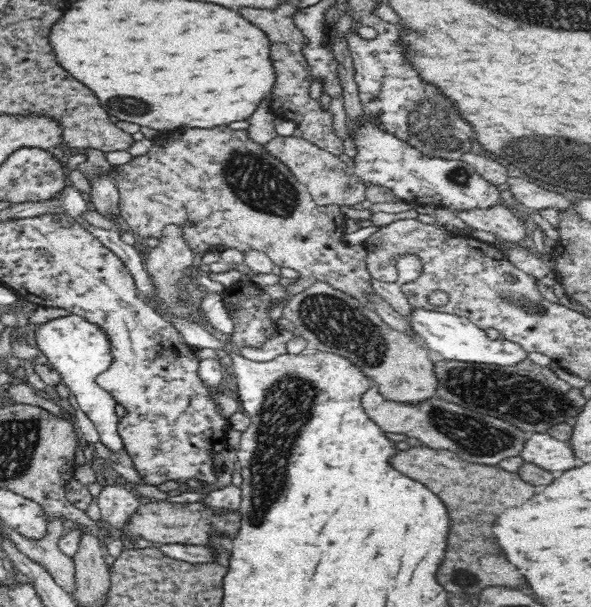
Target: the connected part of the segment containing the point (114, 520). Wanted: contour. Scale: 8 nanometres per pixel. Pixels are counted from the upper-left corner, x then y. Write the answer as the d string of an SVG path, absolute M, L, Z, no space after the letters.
M106 485L97 497L102 519L113 527L122 527L139 506L138 498L122 485Z

